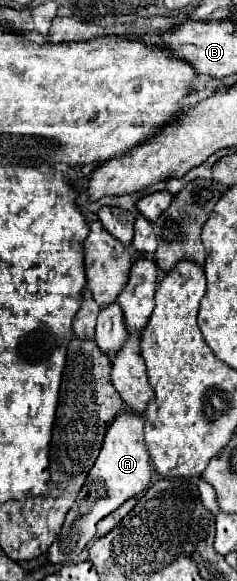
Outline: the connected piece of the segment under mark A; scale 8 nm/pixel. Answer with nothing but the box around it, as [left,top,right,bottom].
[47,411,151,565]

